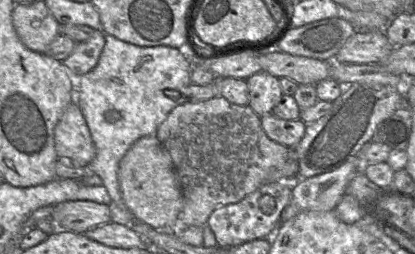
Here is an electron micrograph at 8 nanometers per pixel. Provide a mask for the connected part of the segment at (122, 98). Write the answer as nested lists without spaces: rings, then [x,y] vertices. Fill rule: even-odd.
[[[105,34],[105,44],[95,67],[89,72],[75,78],[75,102],[78,104],[95,147],[95,156],[88,163],[91,173],[101,178],[111,204],[115,222],[124,221],[124,215],[132,216],[122,199],[118,179],[118,167],[121,158],[139,138],[155,134],[158,126],[166,119],[168,114],[177,106],[177,101],[165,95],[165,90],[181,91],[190,81],[192,60],[185,51],[169,46],[137,46],[116,37]]]

